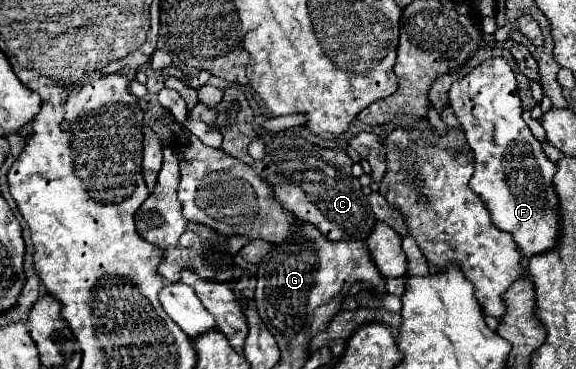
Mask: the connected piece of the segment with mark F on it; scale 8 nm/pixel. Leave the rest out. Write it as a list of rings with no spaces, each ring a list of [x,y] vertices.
[[[503,57],[487,59],[479,63],[469,75],[455,81],[449,89],[449,103],[455,109],[455,117],[465,129],[465,137],[469,147],[473,149],[475,173],[469,181],[469,187],[485,201],[493,223],[503,231],[509,231],[515,243],[525,251],[525,255],[537,255],[537,251],[545,251],[545,247],[553,247],[553,239],[557,237],[557,197],[553,195],[551,175],[557,171],[555,163],[547,159],[541,149],[541,143],[533,137],[531,129],[525,125],[521,117],[521,99],[517,95],[515,75],[509,63]]]

